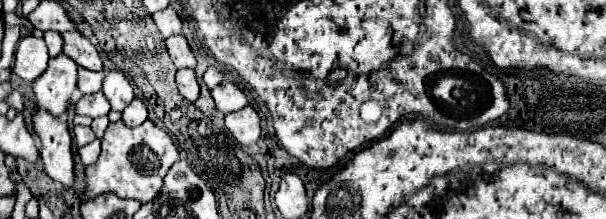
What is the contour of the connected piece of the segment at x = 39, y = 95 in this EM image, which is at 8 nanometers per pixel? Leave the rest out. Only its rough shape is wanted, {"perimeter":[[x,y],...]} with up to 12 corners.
{"perimeter":[[50,58],[32,84],[38,106],[60,116],[76,90],[76,64]]}

